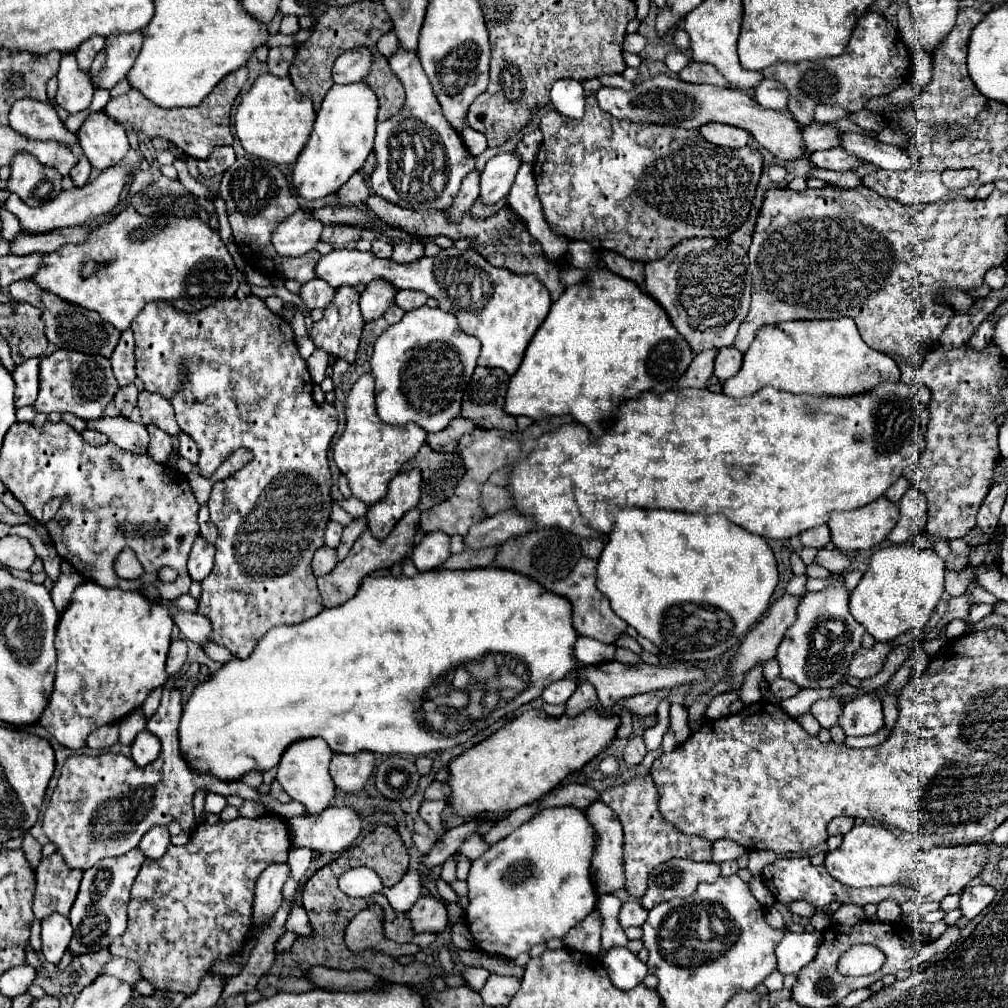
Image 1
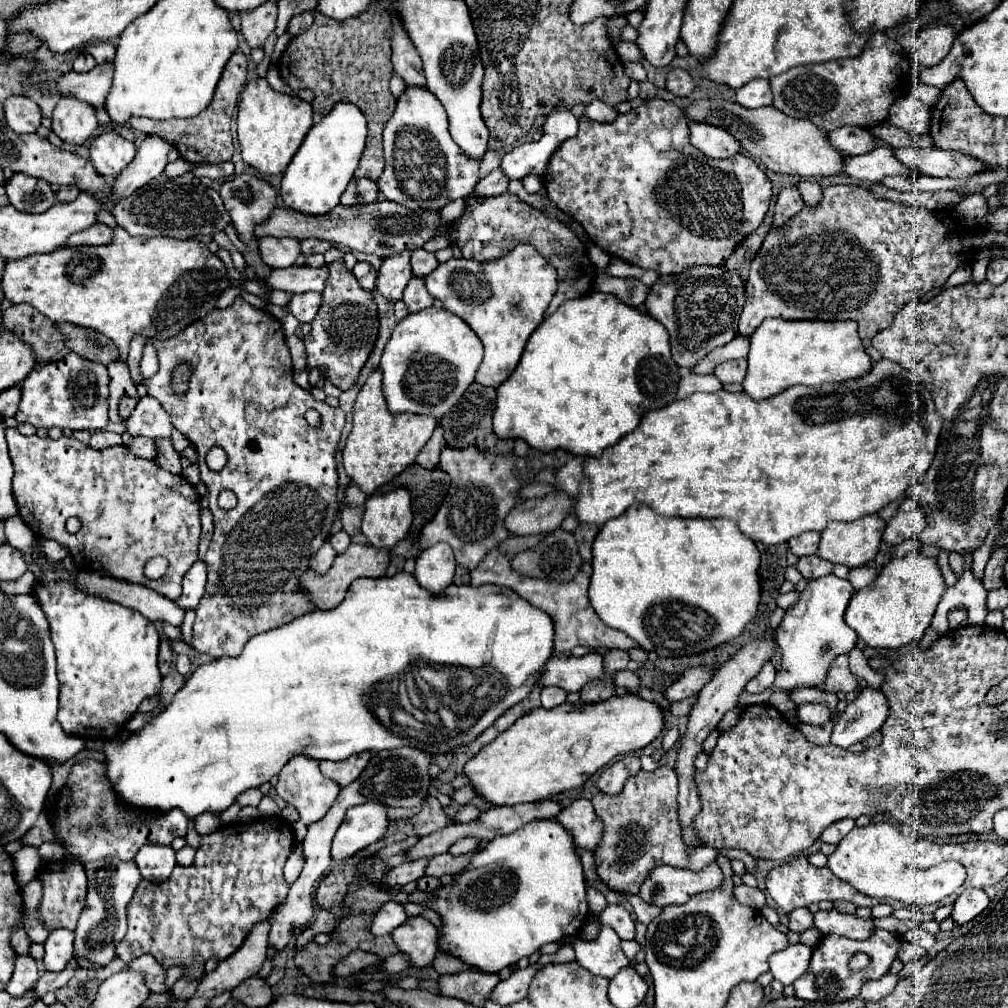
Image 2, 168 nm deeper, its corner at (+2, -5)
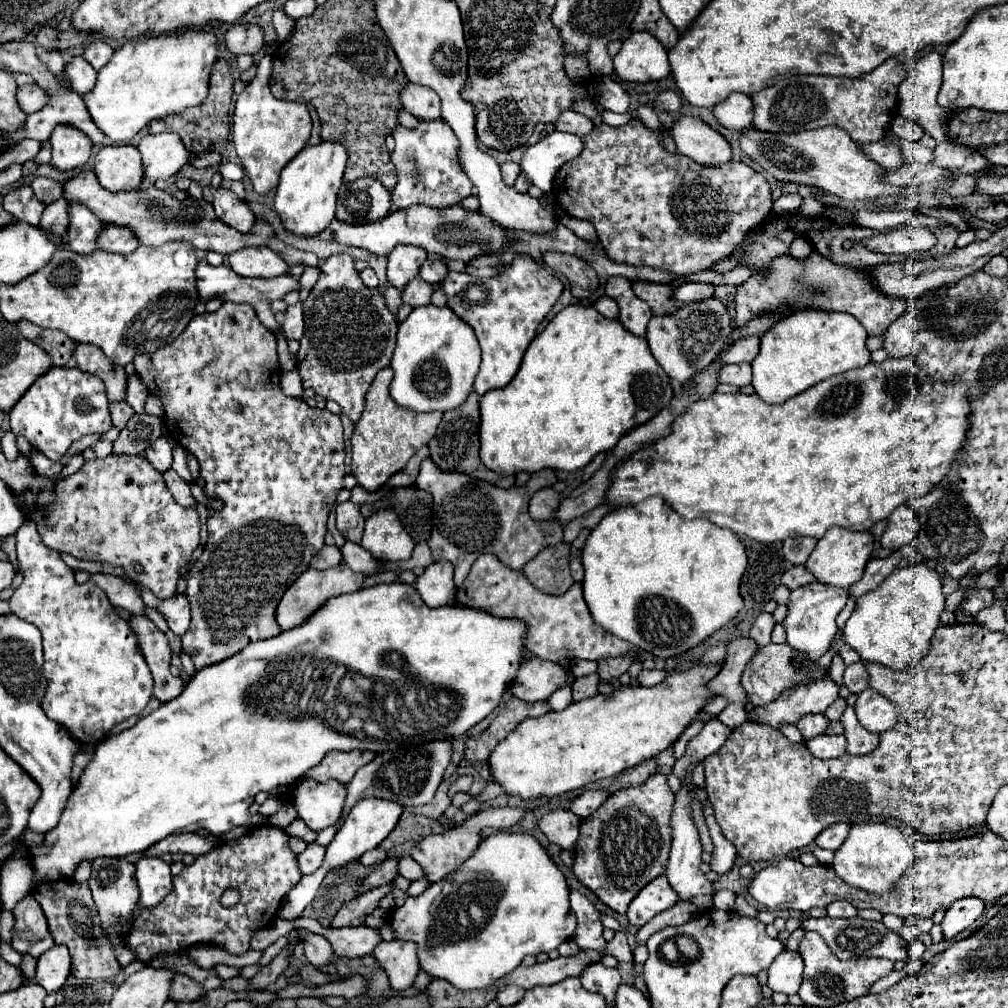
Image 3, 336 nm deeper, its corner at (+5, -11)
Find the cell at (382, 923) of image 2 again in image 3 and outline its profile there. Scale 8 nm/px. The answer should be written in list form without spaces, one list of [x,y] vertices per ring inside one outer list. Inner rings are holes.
[[[299,920],[299,922],[303,924],[303,928],[309,928],[311,932],[319,932],[321,936],[325,936],[331,942],[333,952],[345,958],[367,956],[381,940],[377,930],[369,926],[347,926],[347,928],[333,930],[333,928],[319,926],[315,920]]]

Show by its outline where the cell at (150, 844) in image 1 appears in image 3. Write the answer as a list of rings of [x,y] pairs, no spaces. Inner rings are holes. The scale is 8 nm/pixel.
[[[143,856],[137,862],[135,878],[139,882],[139,908],[153,908],[171,892],[173,876],[169,864],[161,858],[147,858]]]

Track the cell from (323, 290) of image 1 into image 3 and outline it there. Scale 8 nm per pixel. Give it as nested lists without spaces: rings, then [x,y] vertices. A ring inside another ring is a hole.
[[[301,302],[295,306],[289,306],[285,312],[285,322],[281,326],[287,340],[301,340],[303,336],[303,306]]]

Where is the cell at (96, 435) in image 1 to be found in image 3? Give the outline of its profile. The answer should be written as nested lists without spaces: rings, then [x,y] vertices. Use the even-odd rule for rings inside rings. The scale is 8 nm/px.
[[[99,440],[99,442],[95,442],[93,446],[89,446],[87,450],[83,450],[83,458],[85,458],[85,460],[105,458],[105,456],[111,454],[111,448],[113,448],[113,442],[109,442],[109,440]]]

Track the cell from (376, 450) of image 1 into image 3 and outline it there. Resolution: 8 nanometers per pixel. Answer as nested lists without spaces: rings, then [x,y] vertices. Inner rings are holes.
[[[383,368],[367,392],[365,410],[361,414],[359,424],[353,430],[351,448],[353,448],[353,474],[357,482],[375,492],[381,488],[395,472],[403,470],[409,458],[421,448],[427,446],[435,436],[435,430],[443,418],[443,412],[413,412],[409,408],[401,408],[389,396],[389,384],[393,380],[393,370]]]

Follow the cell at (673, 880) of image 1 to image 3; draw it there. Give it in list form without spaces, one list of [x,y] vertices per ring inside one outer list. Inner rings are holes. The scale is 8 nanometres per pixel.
[[[659,876],[651,880],[651,884],[647,884],[647,888],[643,888],[639,896],[635,896],[635,900],[629,904],[629,910],[627,910],[629,924],[641,928],[655,914],[675,906],[675,902],[677,902],[677,896],[673,888],[667,884],[667,878]]]

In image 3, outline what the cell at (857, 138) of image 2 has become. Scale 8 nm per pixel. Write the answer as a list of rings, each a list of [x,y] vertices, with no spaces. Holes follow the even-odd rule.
[[[881,140],[869,146],[861,146],[865,154],[869,154],[877,164],[885,166],[887,170],[894,170],[905,164],[905,156],[899,148],[899,144],[895,144],[893,140]]]

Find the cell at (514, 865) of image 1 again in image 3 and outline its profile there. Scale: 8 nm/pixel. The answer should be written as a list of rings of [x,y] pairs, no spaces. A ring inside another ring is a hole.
[[[497,832],[483,838],[473,856],[437,886],[441,890],[431,902],[425,900],[425,892],[415,898],[409,896],[403,906],[389,914],[389,924],[395,940],[411,940],[417,944],[419,966],[431,980],[447,980],[459,990],[487,988],[515,970],[527,954],[551,952],[561,942],[573,938],[577,928],[577,918],[569,906],[569,886],[561,870],[529,834]]]

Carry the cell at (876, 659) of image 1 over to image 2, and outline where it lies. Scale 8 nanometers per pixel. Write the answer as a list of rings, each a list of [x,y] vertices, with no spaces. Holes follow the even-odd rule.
[[[848,656],[836,658],[834,660],[834,668],[830,668],[830,678],[826,682],[826,686],[822,686],[822,690],[826,692],[852,692],[858,690],[860,686],[860,678],[856,678],[848,666]]]

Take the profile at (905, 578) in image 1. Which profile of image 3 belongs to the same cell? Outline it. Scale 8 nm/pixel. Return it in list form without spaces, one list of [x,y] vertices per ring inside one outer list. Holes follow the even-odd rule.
[[[915,564],[891,572],[879,588],[859,596],[843,628],[843,636],[863,662],[877,662],[891,670],[907,670],[927,656],[943,610],[945,594],[939,574],[925,564]]]

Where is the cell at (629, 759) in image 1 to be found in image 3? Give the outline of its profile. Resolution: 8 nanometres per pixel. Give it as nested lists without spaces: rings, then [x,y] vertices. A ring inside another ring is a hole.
[[[587,790],[587,792],[583,792],[579,798],[575,798],[571,802],[569,810],[573,814],[577,814],[579,818],[587,818],[591,812],[595,812],[603,804],[603,800],[607,796],[609,796],[607,790]]]

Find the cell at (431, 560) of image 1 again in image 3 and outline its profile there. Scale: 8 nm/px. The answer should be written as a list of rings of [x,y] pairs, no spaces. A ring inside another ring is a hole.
[[[433,562],[415,582],[417,592],[429,608],[455,604],[453,566],[449,562]]]

